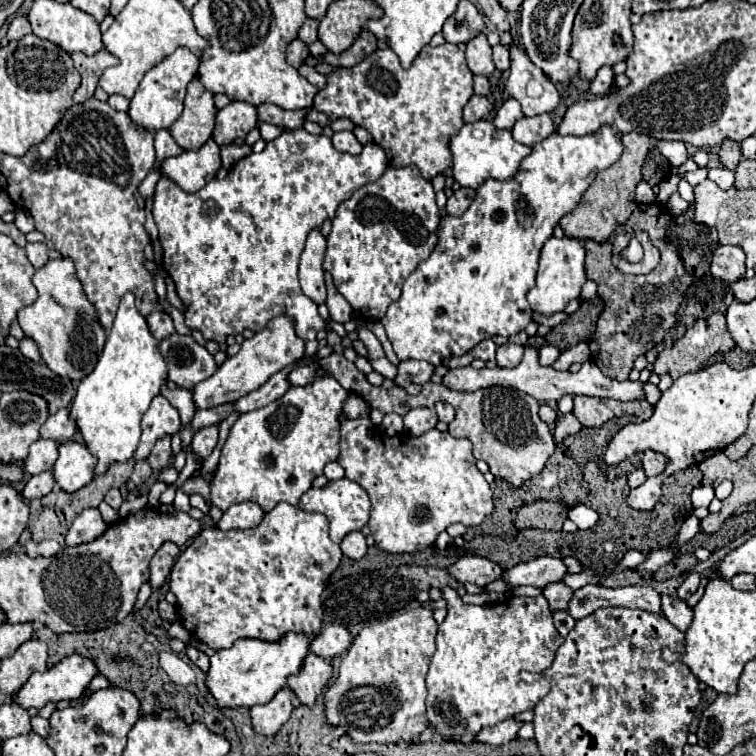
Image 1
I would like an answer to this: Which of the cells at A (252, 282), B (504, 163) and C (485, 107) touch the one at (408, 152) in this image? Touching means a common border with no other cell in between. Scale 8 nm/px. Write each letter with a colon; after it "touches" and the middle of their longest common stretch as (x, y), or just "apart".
A: touches (383, 150)
B: touches (449, 147)
C: touches (464, 106)

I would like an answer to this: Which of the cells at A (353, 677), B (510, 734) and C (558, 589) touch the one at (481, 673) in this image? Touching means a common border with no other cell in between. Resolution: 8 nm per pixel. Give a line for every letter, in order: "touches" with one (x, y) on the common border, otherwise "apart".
A: touches (426, 674)
B: touches (494, 724)
C: touches (547, 602)

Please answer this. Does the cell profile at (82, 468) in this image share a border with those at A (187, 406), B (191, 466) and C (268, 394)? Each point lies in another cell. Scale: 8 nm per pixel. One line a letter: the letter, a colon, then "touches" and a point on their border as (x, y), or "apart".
A: apart
B: apart
C: apart

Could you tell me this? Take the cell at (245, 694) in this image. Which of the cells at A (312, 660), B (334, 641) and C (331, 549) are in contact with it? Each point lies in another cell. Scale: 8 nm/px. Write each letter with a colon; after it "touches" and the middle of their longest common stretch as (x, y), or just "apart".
A: touches (299, 671)
B: touches (309, 644)
C: touches (267, 639)

